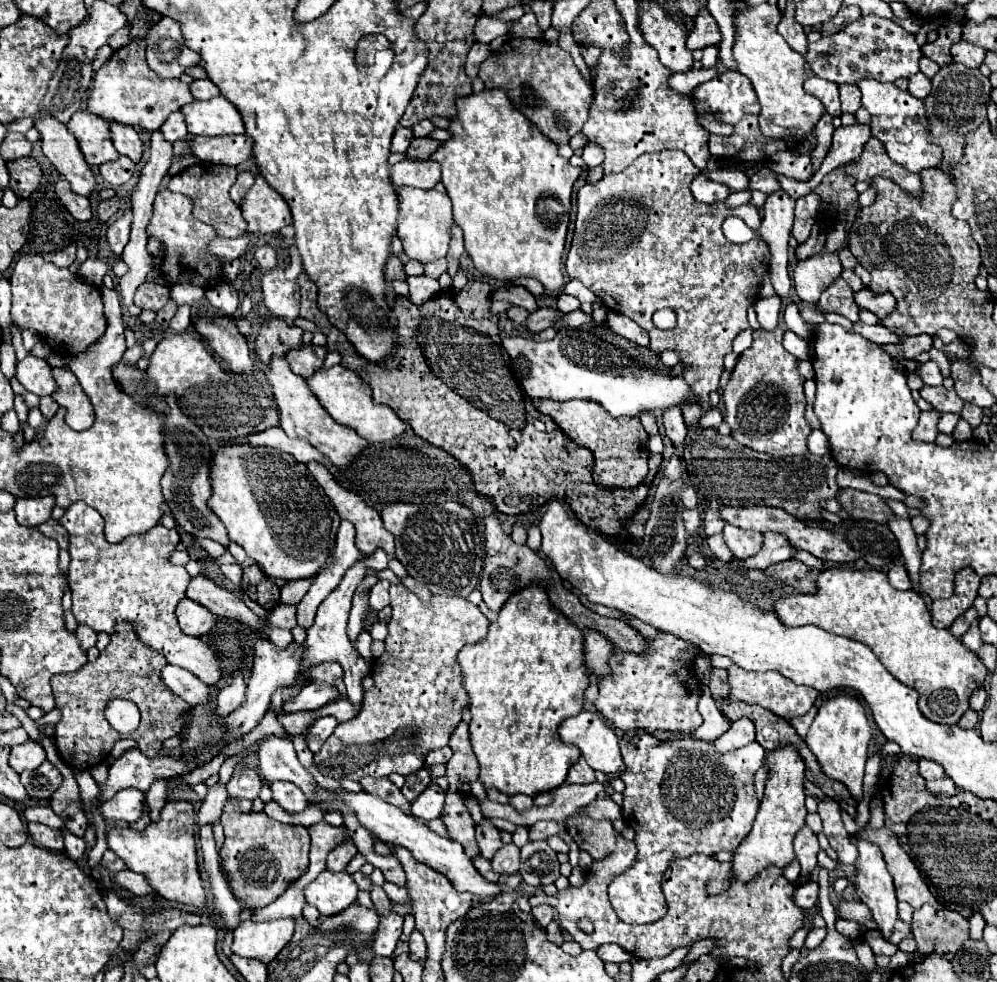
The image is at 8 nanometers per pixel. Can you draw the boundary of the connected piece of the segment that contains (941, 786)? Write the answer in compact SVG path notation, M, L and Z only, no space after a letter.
M946 776L946 778L940 778L940 780L926 782L926 790L930 794L948 794L948 796L954 796L956 794L956 784Z

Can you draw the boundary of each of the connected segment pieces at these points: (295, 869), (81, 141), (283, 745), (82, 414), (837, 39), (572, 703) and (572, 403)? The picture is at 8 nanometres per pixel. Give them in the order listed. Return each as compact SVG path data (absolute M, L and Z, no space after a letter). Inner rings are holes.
M228 798L220 818L224 826L224 846L220 864L230 880L232 894L248 908L264 908L272 904L286 888L290 888L308 870L310 834L304 826L282 824L264 812L240 812L236 798Z
M86 108L72 114L68 122L70 132L76 136L78 146L86 158L86 162L92 166L100 166L104 162L116 160L116 148L112 144L108 122L102 118L92 116Z
M274 734L264 736L258 746L258 760L258 774L266 784L272 784L274 780L290 780L306 794L308 802L312 800L316 782L298 762L290 738L278 738Z
M54 368L52 372L58 384L58 390L52 394L52 398L66 408L66 424L76 431L90 428L95 420L94 412L78 378L68 368Z
M862 16L850 22L844 30L824 36L814 44L808 44L806 60L816 76L842 84L856 84L860 78L874 78L878 82L894 82L898 78L910 78L918 72L918 60L922 56L914 34L906 32L892 20L878 16Z
M530 586L530 588L520 590L520 594L512 594L508 598L508 602L500 610L498 618L490 624L488 636L482 642L474 644L474 646L464 646L464 650L460 650L460 654L458 654L458 664L460 664L460 670L462 670L462 686L464 686L464 690L468 692L468 698L470 698L470 714L472 714L470 740L472 740L474 754L480 762L478 780L484 784L484 788L496 788L498 792L502 792L506 796L526 794L530 798L534 798L542 792L552 792L554 788L558 788L566 780L566 774L568 774L570 766L576 764L578 758L580 758L580 750L576 746L568 746L568 744L560 742L560 736L558 736L560 722L564 718L570 718L570 716L576 716L576 714L582 712L582 702L584 702L582 696L584 696L584 690L588 688L588 674L586 674L586 668L584 668L584 638L582 638L580 628L570 624L562 612L552 610L546 592L540 586Z
M540 400L538 410L542 414L548 414L564 434L570 436L578 446L584 446L592 450L594 454L594 478L598 484L606 486L620 486L620 488L632 488L638 486L644 476L648 474L648 434L644 432L642 424L632 418L614 420L610 414L596 402L588 400L566 400L566 402L554 402L554 400Z

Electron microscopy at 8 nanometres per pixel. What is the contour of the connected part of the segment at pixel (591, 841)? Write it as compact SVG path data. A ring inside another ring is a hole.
M576 814L568 820L568 834L594 860L606 858L616 850L616 832L608 820L592 820L586 814Z

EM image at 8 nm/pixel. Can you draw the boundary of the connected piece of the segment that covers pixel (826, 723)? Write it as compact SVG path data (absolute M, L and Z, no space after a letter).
M840 694L822 704L806 736L806 744L816 754L824 774L832 780L844 782L856 800L862 800L862 776L864 776L864 764L868 760L870 740L872 740L872 730L866 718L866 710L854 696L848 694Z

